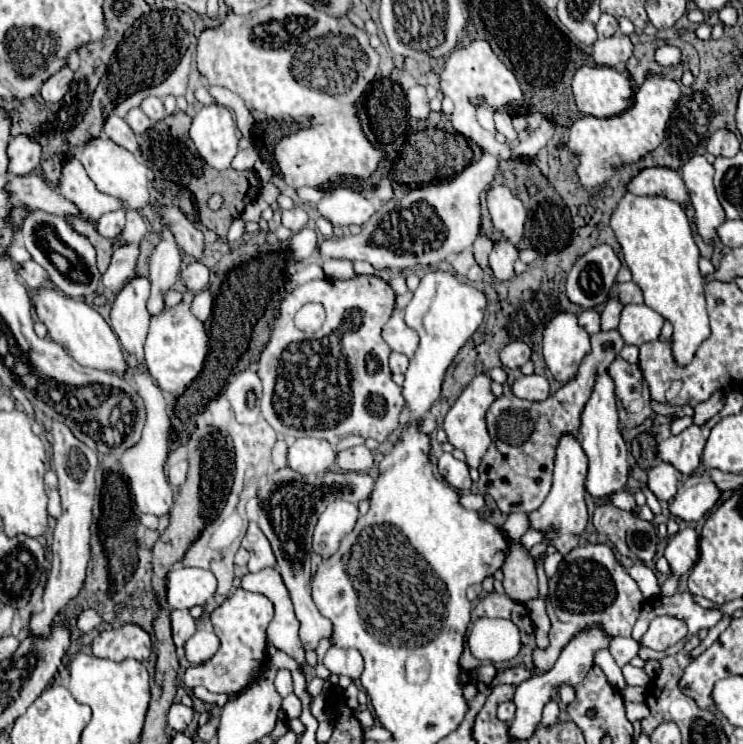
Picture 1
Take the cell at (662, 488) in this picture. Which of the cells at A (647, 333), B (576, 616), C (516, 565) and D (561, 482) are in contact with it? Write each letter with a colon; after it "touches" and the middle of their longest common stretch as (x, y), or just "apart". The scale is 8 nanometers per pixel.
A: apart
B: apart
C: apart
D: apart

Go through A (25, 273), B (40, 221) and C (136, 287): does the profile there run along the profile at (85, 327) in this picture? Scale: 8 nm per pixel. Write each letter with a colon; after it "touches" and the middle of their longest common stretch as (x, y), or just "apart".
A: touches (39, 287)
B: touches (65, 293)
C: touches (116, 335)

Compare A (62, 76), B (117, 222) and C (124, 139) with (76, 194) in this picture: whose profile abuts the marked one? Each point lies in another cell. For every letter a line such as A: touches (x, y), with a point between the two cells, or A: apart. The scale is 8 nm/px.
A: apart
B: touches (110, 212)
C: apart

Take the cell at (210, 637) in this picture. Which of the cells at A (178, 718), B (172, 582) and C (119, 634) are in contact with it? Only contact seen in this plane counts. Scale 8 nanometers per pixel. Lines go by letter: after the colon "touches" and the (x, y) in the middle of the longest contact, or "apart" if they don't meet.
A: apart
B: apart
C: apart

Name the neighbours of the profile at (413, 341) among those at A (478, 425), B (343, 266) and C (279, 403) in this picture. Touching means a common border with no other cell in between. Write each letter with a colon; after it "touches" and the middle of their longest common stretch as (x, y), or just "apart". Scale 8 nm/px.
A: apart
B: apart
C: touches (381, 331)

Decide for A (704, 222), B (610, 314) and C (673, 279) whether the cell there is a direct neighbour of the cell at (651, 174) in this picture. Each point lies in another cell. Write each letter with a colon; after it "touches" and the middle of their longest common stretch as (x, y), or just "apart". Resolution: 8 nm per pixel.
A: touches (685, 186)
B: apart
C: touches (654, 194)

